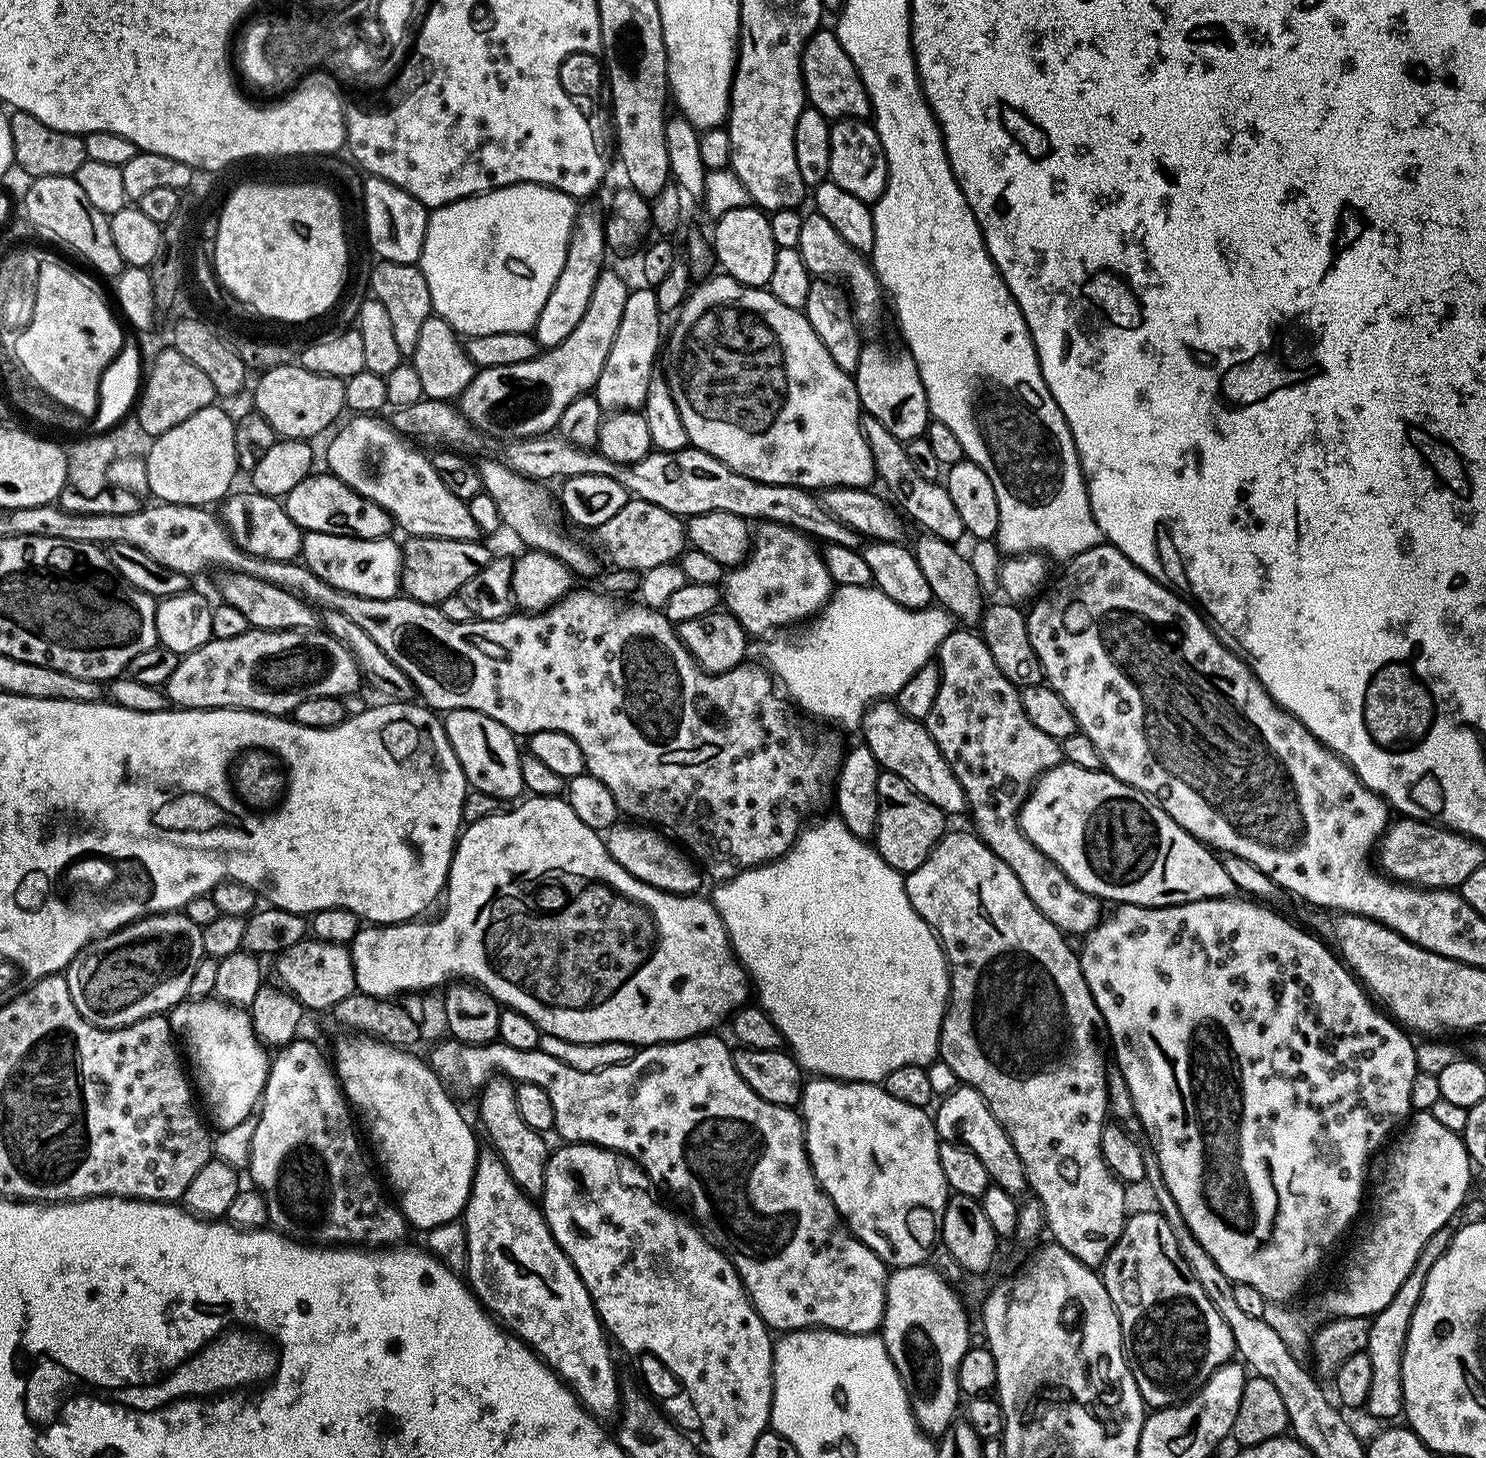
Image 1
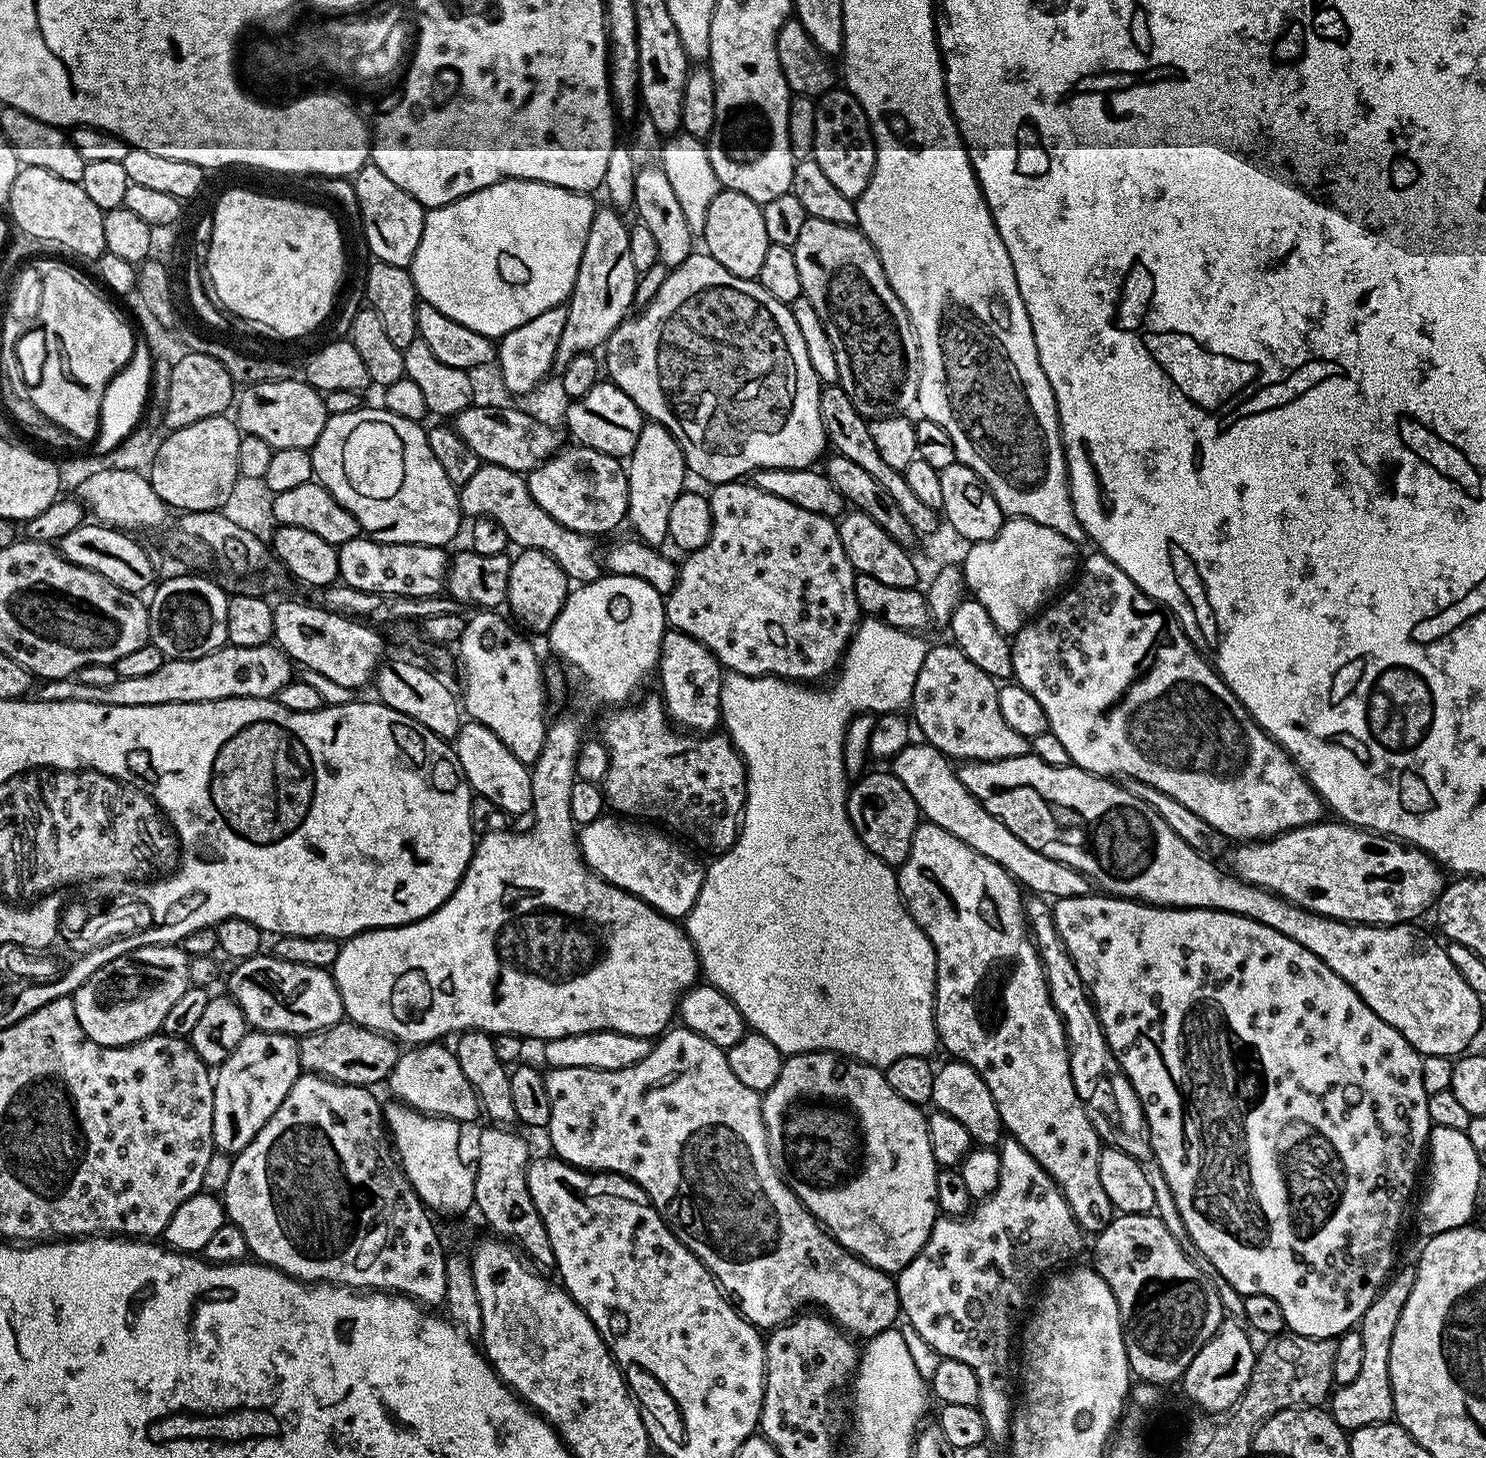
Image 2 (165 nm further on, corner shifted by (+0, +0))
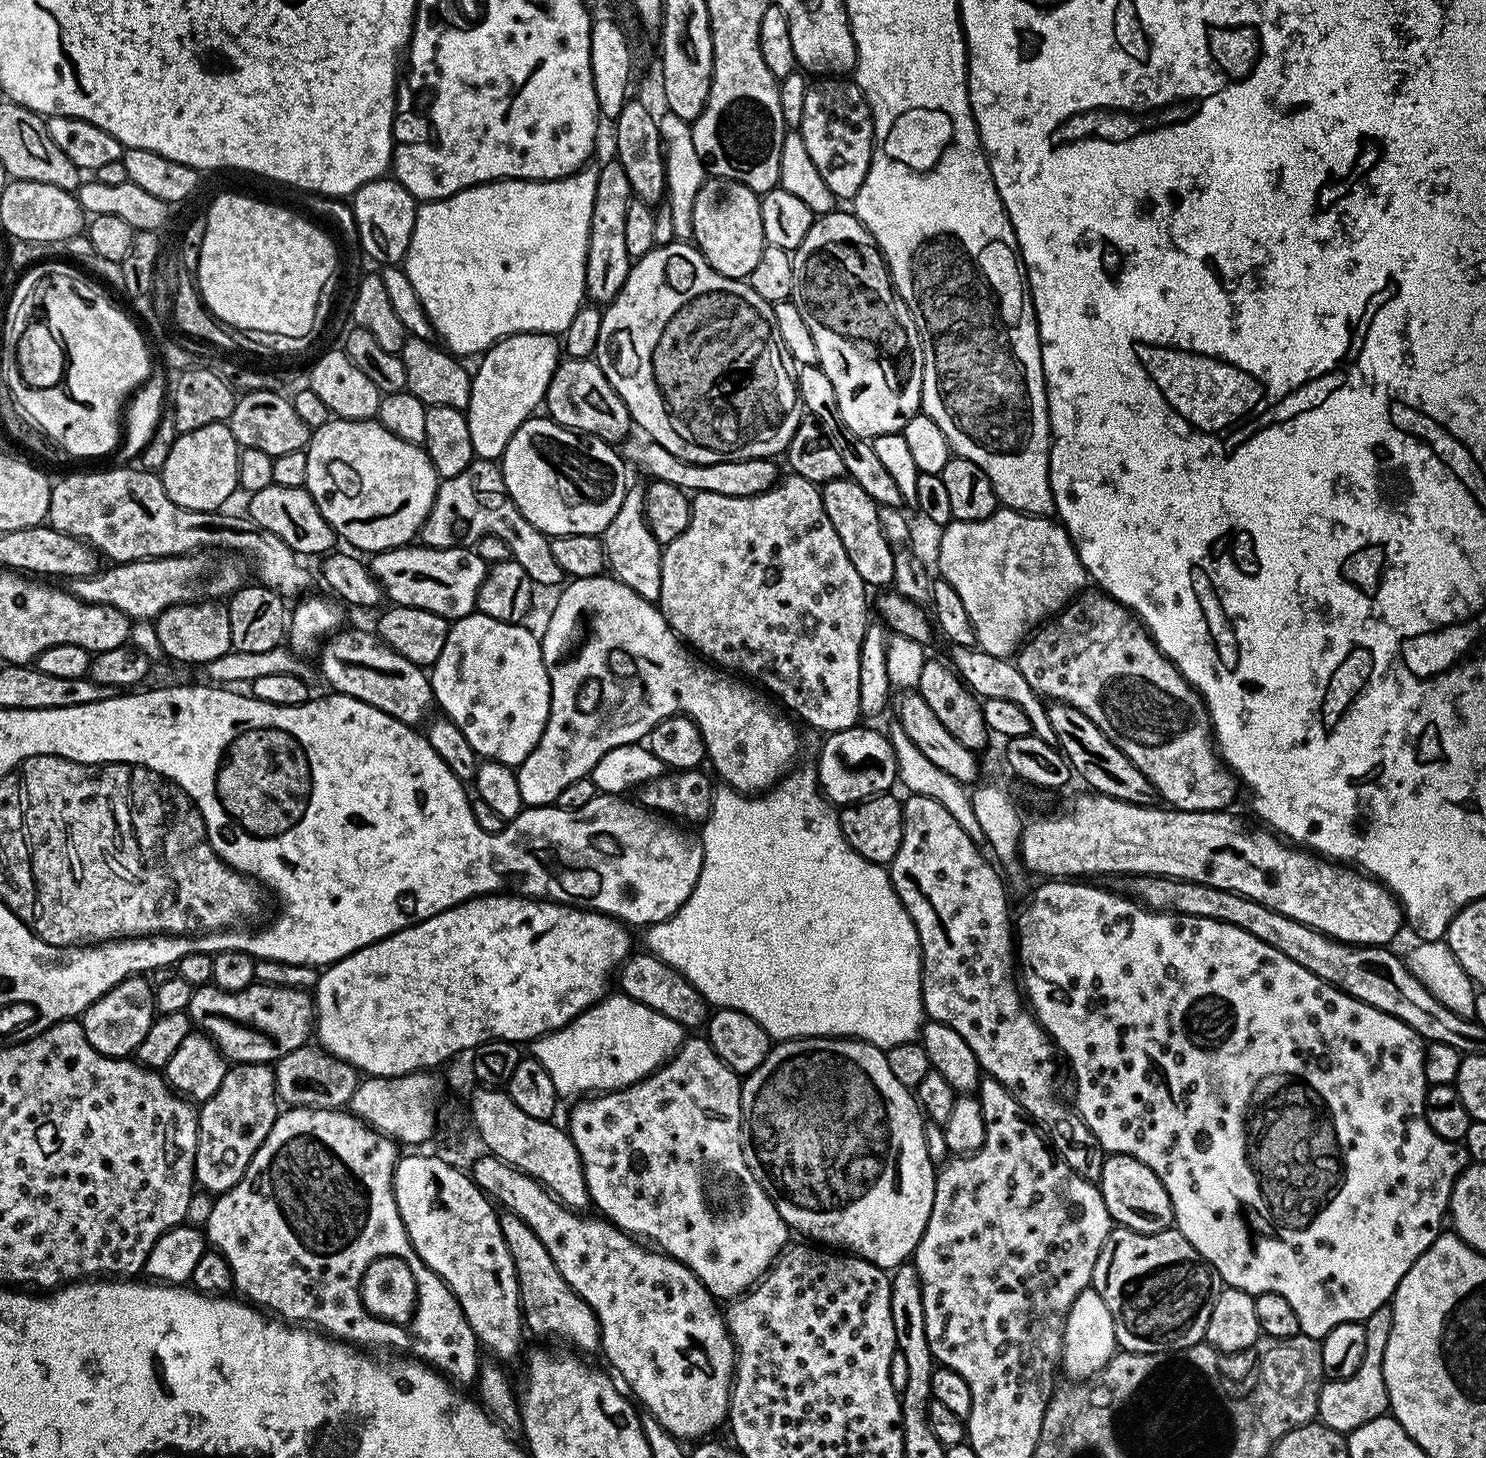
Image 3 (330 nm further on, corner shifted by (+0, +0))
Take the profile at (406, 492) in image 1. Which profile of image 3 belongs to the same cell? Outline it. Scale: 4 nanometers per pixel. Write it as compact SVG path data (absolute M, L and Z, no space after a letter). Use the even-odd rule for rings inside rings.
M329 419L326 426L311 433L306 449L306 482L304 487L314 498L322 518L330 522L337 537L357 553L389 552L391 548L411 545L420 535L420 527L430 514L436 497L438 477L427 452L386 430L380 421Z

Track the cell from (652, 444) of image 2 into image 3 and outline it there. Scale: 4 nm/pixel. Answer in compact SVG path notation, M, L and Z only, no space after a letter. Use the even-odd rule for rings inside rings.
M629 487L622 498L622 506L618 506L618 514L614 514L610 526L604 528L602 539L606 564L611 575L630 586L630 590L634 590L642 598L659 601L662 590L662 546L644 521L644 494L639 487Z

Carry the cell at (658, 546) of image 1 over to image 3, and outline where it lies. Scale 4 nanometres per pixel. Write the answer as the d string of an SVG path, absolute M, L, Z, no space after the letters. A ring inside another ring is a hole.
M474 459L462 474L454 474L454 478L449 480L440 480L436 497L432 503L432 509L423 526L420 527L419 543L425 548L459 548L461 546L474 546L484 536L497 536L510 546L512 559L517 560L530 574L533 585L548 588L551 584L559 585L562 580L562 573L558 562L554 562L554 554L550 554L550 539L543 532L538 531L532 523L524 517L518 510L518 506L510 498L506 490L504 473L501 465L494 460Z

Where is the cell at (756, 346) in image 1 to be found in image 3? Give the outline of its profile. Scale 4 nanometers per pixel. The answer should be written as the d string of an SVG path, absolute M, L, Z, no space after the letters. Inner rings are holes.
M664 242L651 248L645 256L639 257L629 267L622 290L612 299L612 303L603 309L603 314L602 326L598 330L598 346L594 353L596 365L600 367L602 374L606 374L610 386L614 386L614 390L628 407L633 425L637 429L641 428L651 443L670 450L674 458L682 458L691 464L776 458L779 457L779 452L781 455L787 449L788 443L794 438L794 430L798 430L802 419L801 413L796 413L798 389L793 373L788 373L788 368L784 365L786 356L776 335L776 309L766 302L766 298L754 294L747 282L735 280L726 274L718 274L718 270L708 265L699 248L691 243Z

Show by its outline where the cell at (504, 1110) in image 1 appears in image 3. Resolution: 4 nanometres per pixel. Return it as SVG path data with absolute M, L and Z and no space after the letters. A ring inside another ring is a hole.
M504 1210L499 1213L499 1218L502 1237L517 1272L520 1309L527 1331L532 1331L536 1336L561 1336L576 1348L599 1349L600 1323L594 1310L576 1293L574 1286L562 1278L562 1270L554 1266L550 1250L542 1246L542 1238L538 1238L538 1234L534 1234L534 1230L530 1230L530 1226L518 1218L518 1214Z

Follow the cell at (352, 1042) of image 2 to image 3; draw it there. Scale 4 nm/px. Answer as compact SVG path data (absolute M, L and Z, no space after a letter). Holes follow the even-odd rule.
M308 1044L284 1055L275 1063L274 1071L277 1097L289 1107L341 1109L348 1104L360 1081L360 1074L352 1064Z

